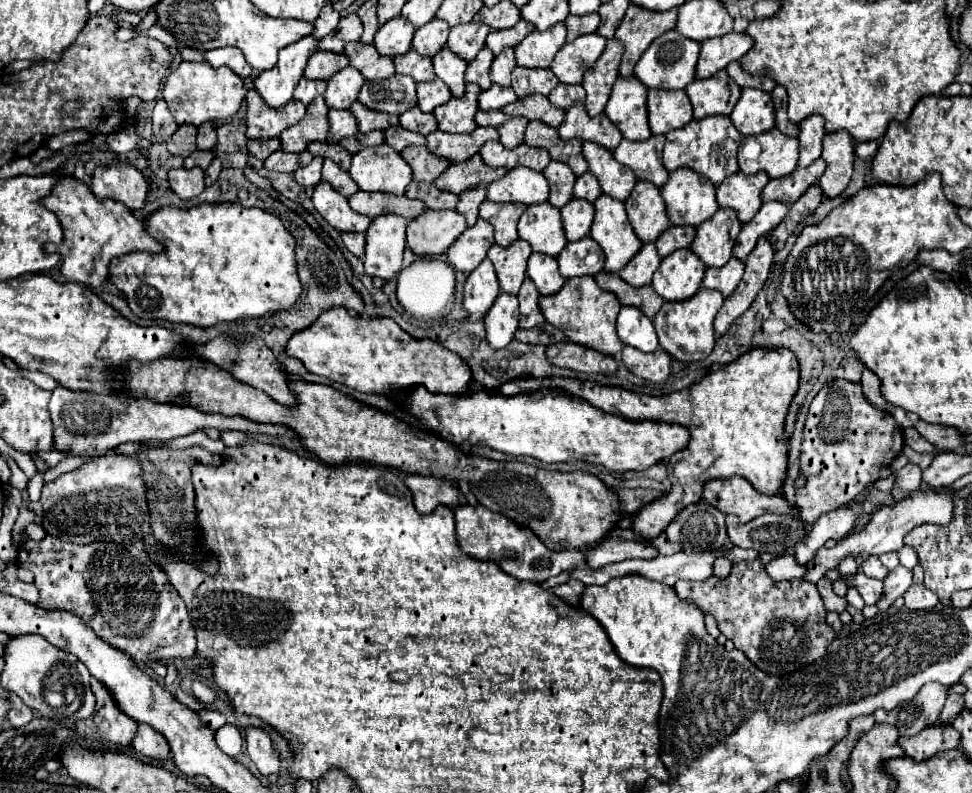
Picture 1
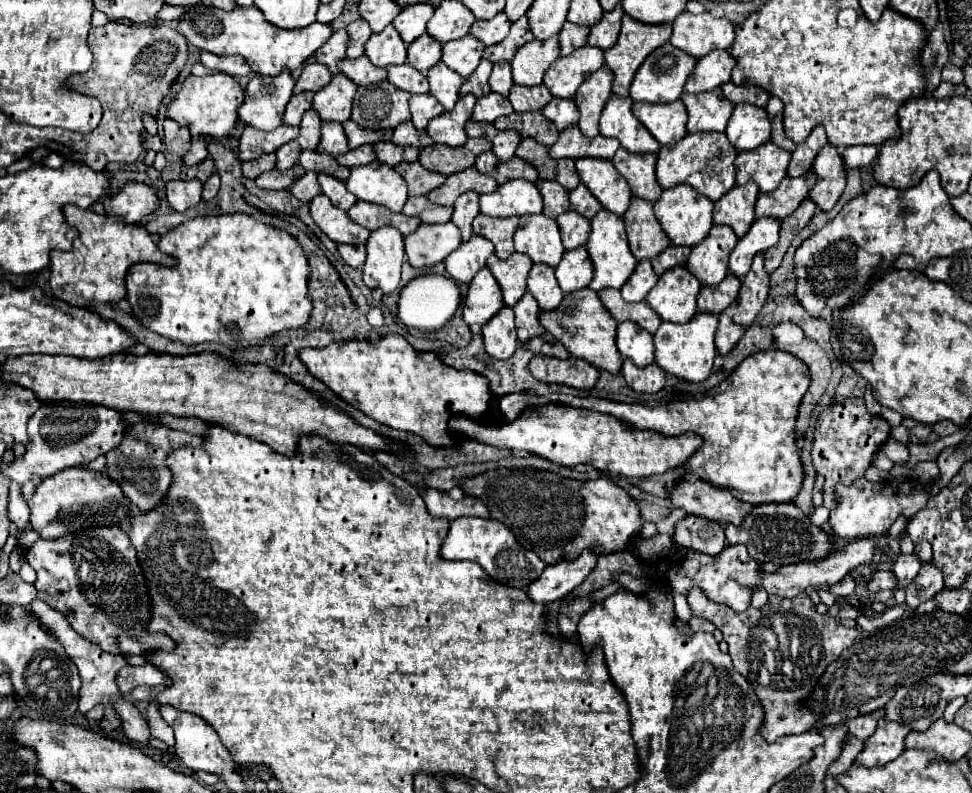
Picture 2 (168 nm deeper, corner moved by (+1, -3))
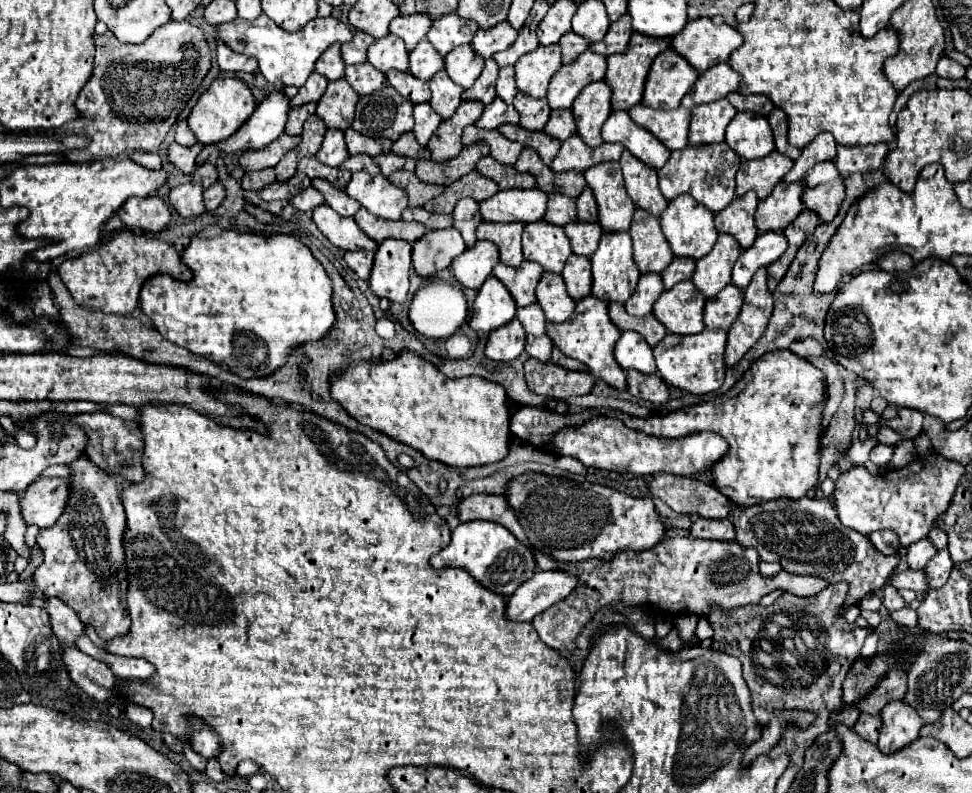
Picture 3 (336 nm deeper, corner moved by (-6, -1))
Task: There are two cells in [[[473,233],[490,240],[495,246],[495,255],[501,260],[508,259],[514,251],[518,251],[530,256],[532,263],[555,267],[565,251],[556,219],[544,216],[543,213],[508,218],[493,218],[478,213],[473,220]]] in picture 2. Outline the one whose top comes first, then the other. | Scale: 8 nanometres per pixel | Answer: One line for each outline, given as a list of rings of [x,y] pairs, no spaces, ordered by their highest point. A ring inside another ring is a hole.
[[[478,213],[473,220],[473,233],[490,240],[498,259],[508,259],[514,253],[513,236],[519,226],[519,217],[493,218]]]
[[[543,213],[519,217],[519,226],[514,233],[515,251],[530,256],[532,263],[558,266],[565,248],[556,219]]]

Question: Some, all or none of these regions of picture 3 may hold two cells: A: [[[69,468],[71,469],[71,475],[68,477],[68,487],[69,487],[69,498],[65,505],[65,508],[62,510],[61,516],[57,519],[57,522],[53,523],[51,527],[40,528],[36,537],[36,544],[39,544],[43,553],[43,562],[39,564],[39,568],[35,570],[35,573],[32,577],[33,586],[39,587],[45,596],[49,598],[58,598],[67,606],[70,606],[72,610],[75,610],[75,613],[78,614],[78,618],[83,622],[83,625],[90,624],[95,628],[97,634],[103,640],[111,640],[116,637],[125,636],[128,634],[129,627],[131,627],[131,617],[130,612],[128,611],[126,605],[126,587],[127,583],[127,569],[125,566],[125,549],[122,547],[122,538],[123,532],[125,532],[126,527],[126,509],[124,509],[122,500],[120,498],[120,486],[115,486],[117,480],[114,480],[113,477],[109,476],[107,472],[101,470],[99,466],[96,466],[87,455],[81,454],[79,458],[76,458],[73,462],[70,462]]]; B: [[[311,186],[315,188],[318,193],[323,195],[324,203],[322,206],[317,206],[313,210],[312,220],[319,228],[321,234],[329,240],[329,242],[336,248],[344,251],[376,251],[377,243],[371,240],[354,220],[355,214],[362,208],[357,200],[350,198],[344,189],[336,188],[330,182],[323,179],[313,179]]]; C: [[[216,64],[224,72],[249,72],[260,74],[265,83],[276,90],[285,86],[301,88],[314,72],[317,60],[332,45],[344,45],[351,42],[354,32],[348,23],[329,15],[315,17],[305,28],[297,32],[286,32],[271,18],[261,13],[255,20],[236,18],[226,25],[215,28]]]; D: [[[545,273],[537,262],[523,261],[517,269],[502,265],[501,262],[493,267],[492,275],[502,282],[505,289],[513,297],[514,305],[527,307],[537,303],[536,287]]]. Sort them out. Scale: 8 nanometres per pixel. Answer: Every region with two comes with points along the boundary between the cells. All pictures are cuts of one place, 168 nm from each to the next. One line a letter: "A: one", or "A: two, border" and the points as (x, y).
A: one
B: two, border (324, 203), (340, 215), (353, 217)
C: two, border (216, 39), (220, 38), (239, 53), (253, 56), (257, 60), (258, 73)
D: one

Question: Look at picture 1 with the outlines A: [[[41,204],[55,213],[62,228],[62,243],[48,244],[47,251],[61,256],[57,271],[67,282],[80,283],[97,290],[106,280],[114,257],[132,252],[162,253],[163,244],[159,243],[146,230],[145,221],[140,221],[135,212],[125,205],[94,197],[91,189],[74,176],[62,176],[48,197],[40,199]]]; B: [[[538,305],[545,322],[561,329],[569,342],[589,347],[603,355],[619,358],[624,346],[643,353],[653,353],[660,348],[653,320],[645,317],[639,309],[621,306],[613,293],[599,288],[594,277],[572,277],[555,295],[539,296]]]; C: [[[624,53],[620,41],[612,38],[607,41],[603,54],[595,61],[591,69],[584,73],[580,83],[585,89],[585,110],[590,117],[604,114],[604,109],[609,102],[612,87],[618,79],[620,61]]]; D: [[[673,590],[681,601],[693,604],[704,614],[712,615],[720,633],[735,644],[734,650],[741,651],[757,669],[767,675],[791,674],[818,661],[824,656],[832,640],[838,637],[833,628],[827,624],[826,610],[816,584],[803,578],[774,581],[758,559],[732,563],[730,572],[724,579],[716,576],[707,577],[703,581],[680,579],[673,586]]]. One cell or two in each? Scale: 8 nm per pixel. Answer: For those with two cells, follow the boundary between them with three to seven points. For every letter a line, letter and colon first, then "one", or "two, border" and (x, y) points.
A: one
B: two, border (621, 306), (617, 313), (615, 329), (623, 346)
C: one
D: one

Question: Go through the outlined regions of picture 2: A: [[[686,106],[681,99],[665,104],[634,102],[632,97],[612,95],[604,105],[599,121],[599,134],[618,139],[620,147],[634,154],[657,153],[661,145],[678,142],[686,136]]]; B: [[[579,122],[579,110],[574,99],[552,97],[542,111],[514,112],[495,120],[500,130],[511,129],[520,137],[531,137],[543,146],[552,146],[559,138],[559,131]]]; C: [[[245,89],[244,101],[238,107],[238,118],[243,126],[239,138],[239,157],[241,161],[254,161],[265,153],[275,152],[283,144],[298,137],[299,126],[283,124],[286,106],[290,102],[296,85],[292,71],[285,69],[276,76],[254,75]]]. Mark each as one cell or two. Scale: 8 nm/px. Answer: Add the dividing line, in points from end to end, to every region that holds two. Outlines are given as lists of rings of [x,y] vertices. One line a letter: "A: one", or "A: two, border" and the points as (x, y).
A: two, border (634, 102), (631, 105), (633, 115), (660, 145)
B: two, border (542, 111), (550, 120), (558, 131)
C: two, border (282, 122), (278, 127), (269, 131), (264, 131), (248, 124), (243, 126)

